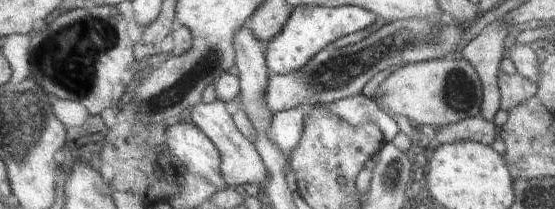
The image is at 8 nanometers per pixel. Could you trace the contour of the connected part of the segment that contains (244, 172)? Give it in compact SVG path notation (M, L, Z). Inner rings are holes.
M218 98L212 103L200 101L190 106L186 113L188 119L198 126L199 130L210 139L221 155L221 167L219 174L228 186L237 186L246 183L256 183L263 186L268 180L268 171L260 154L253 146L253 143L242 135L236 127L233 117L226 110L224 102Z

